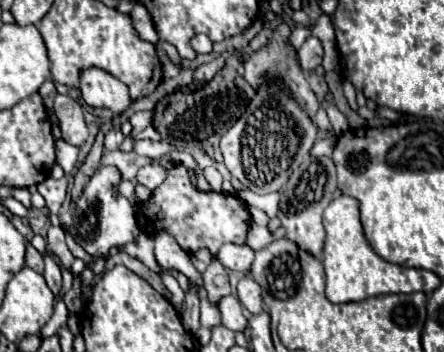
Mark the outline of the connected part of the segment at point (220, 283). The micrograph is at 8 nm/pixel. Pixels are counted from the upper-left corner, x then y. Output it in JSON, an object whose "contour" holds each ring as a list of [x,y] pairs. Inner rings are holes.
{"contour":[[[216,258],[202,272],[202,280],[204,280],[204,288],[208,292],[208,302],[212,306],[218,306],[218,302],[232,292],[230,280],[228,280],[228,272]]]}

